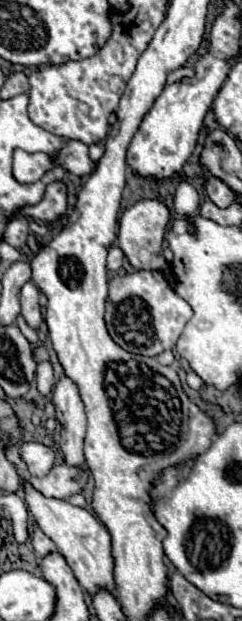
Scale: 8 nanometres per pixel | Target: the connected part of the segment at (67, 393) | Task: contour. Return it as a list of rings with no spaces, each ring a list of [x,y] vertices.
[[[62,375],[54,387],[52,403],[56,407],[56,419],[60,423],[60,447],[68,465],[78,465],[84,469],[82,443],[86,433],[84,403],[80,399],[76,383]]]

